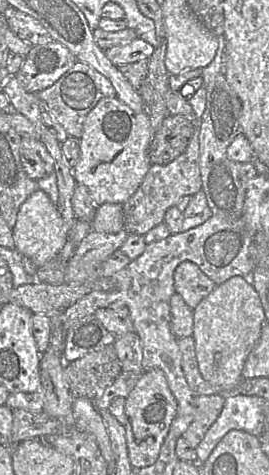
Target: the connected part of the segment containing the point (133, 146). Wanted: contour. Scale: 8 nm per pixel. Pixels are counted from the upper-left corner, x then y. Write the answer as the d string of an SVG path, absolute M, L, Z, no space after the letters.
M117 97L101 99L87 114L73 176L77 184L87 187L96 206L103 203L124 205L134 194L151 166L149 149L154 133L145 111L137 113Z

